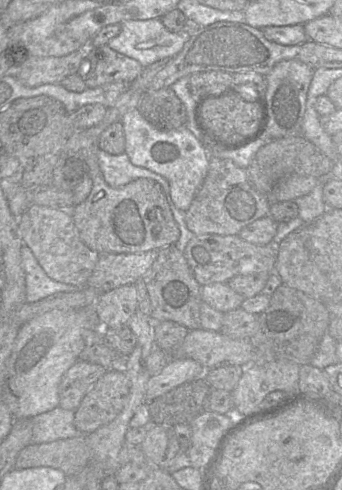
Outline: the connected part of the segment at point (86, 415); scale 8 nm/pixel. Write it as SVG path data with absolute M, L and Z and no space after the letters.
M123 369L108 370L87 391L74 411L74 426L86 435L112 422L125 408L130 381Z

